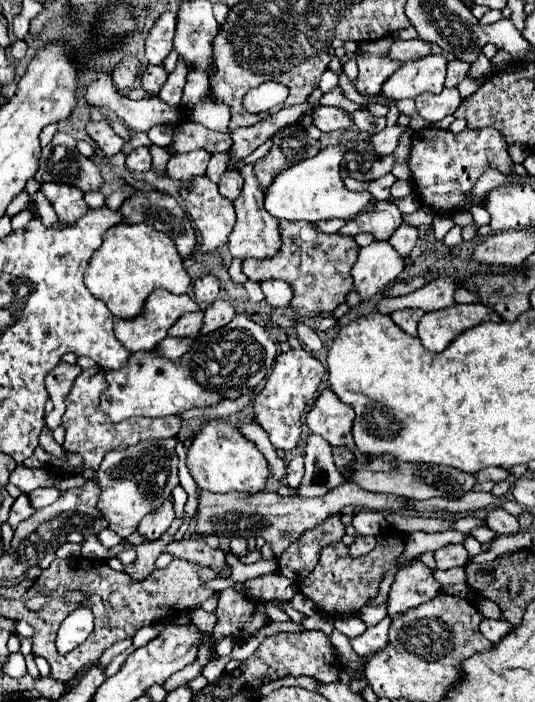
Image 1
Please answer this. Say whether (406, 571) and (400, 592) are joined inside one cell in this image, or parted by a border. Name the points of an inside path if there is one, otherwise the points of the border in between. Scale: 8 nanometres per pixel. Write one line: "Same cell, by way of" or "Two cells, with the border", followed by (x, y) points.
Same cell, by way of (404, 582)

